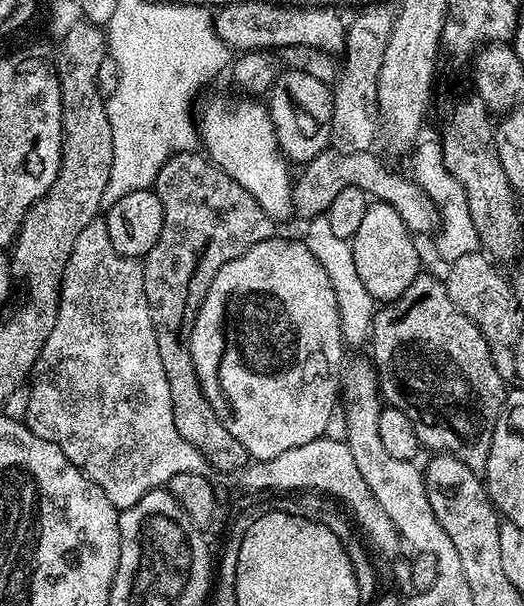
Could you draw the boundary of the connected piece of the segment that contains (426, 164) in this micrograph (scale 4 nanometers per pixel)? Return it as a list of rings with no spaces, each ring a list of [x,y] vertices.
[[[424,138],[415,145],[414,149],[416,150],[412,156],[411,175],[427,192],[439,210],[440,229],[437,230],[434,238],[437,254],[445,261],[444,263],[451,264],[462,256],[477,253],[481,247],[480,237],[474,226],[473,216],[470,215],[465,189],[453,173],[446,168],[443,143],[439,139],[426,140]]]

